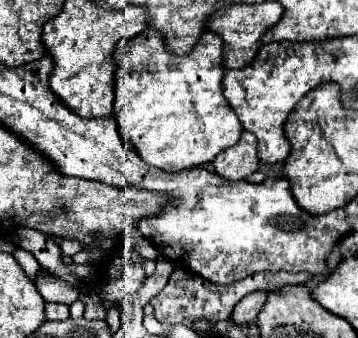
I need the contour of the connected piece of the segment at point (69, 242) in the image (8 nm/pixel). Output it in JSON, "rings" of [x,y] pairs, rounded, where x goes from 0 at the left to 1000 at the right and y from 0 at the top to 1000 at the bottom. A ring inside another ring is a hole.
{"rings":[[[165,707],[159,719],[165,719],[176,754],[193,754],[193,760],[209,754],[209,749],[221,749],[232,737],[232,725],[221,713],[209,713],[209,707]]]}

